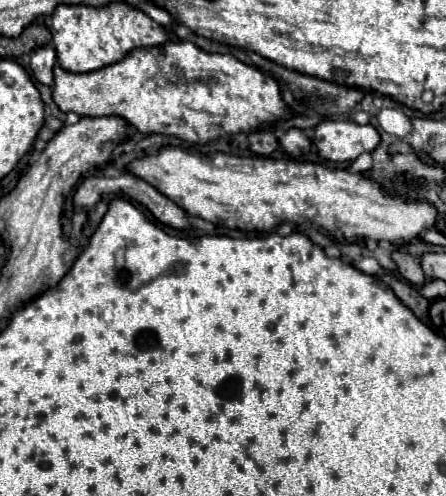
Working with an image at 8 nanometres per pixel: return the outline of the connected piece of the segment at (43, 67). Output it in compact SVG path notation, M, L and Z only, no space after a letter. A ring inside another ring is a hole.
M45 45L39 47L31 53L31 71L35 75L35 79L43 85L53 87L53 67L55 67L55 49L53 45Z

